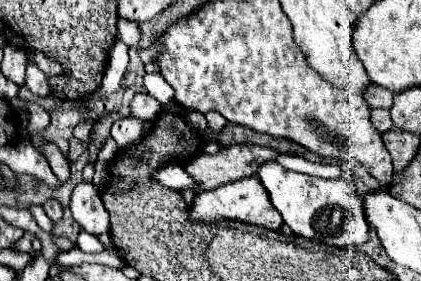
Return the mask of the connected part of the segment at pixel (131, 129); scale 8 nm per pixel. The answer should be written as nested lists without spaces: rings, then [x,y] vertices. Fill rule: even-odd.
[[[135,117],[119,119],[111,129],[111,137],[119,145],[119,149],[129,147],[131,143],[137,143],[141,135],[143,135],[143,119],[135,119]]]

